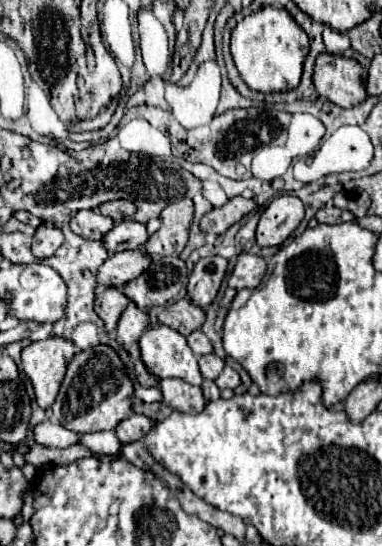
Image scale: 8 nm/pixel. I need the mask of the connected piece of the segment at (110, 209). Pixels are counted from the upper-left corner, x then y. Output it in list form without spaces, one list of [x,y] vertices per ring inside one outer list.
[[[115,199],[115,201],[107,201],[107,203],[99,205],[99,211],[103,215],[109,215],[115,223],[119,223],[119,221],[135,215],[135,205],[127,199]]]

